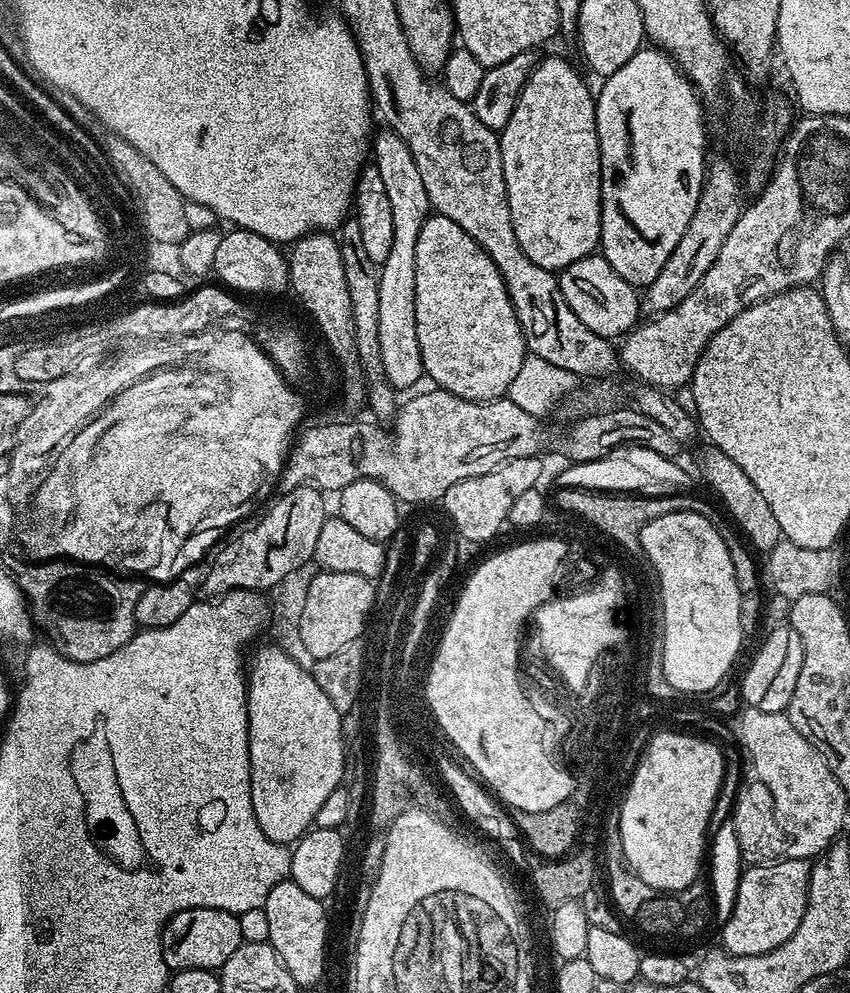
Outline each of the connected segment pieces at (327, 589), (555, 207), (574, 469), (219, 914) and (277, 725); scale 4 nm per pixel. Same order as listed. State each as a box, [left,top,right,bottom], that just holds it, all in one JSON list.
[[301,570,376,658],[499,56,602,273],[558,445,690,496],[160,908,244,972],[246,642,344,846]]

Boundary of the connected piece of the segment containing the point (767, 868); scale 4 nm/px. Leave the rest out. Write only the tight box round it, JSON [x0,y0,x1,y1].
[719,860,811,956]

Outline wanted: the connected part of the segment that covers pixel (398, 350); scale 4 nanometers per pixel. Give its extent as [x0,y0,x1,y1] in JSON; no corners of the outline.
[370,130,434,390]

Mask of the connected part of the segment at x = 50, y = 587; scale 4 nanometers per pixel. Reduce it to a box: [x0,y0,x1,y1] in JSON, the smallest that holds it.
[14,559,145,662]

